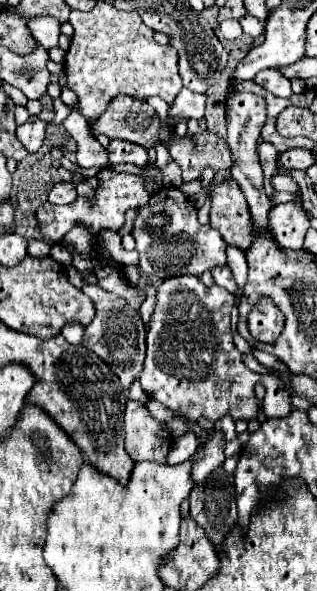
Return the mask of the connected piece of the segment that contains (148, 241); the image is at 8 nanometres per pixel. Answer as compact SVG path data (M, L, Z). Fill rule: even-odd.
M160 187L156 195L150 197L148 205L140 207L132 235L136 239L136 251L140 253L140 269L148 277L168 279L176 275L196 275L200 277L204 271L214 267L226 265L226 243L222 235L212 229L210 225L200 225L196 217L196 209L188 203L188 199L176 187ZM150 213L164 213L168 215L168 223L160 233L148 233L146 219Z

